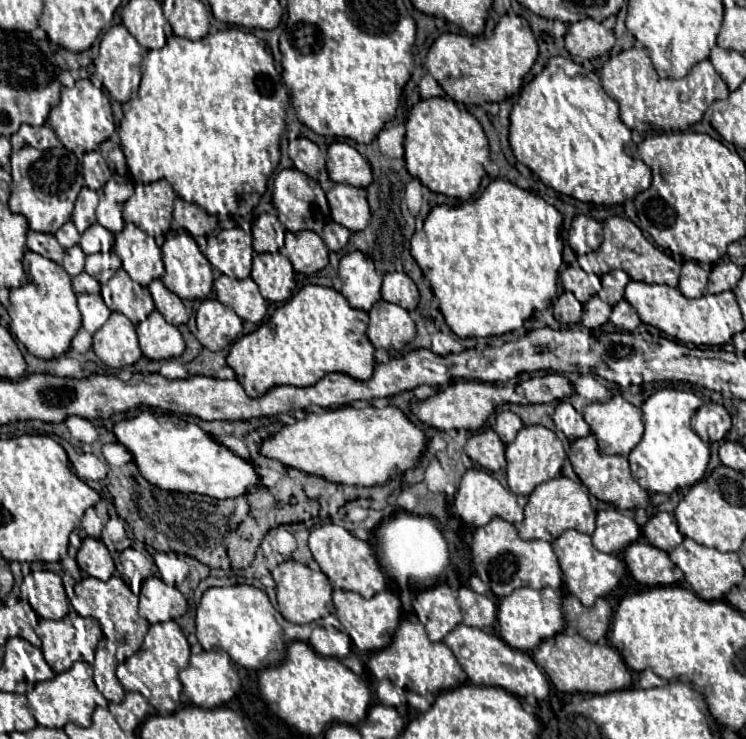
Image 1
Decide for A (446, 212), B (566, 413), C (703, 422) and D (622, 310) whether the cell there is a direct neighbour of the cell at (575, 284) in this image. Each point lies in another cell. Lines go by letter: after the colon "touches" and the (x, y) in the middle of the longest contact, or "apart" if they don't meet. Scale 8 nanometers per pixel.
A: touches (558, 276)
B: apart
C: apart
D: apart

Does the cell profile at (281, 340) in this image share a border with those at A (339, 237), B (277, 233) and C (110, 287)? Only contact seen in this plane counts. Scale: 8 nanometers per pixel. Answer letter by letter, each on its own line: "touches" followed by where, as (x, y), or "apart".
A: apart
B: apart
C: apart

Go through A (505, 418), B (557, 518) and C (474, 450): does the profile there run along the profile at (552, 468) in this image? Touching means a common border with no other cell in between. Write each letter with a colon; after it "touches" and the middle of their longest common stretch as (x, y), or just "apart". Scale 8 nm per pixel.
A: touches (515, 437)
B: touches (542, 482)
C: touches (505, 457)

